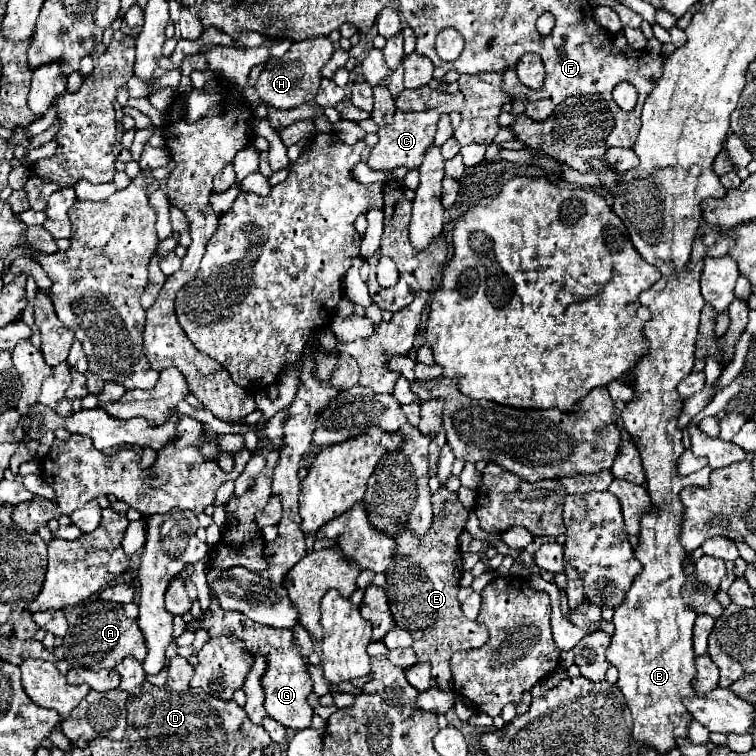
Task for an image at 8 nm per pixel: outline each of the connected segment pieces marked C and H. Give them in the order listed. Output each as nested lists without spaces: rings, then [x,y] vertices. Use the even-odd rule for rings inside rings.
[[[427,109],[427,111],[397,111],[393,125],[379,129],[379,143],[371,149],[367,165],[371,169],[383,169],[391,171],[395,167],[419,167],[423,161],[423,155],[433,145],[435,127],[439,121],[439,111]]]
[[[313,37],[307,41],[293,43],[289,51],[281,59],[271,59],[265,69],[261,71],[261,79],[254,86],[259,97],[277,107],[277,109],[291,109],[301,103],[309,103],[315,99],[321,81],[321,67],[331,59],[333,43],[327,37]]]

